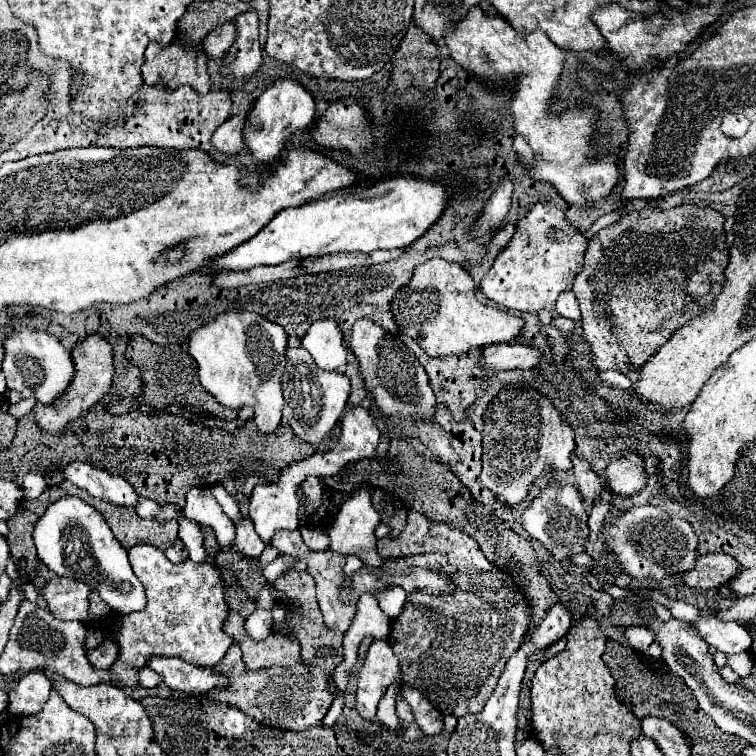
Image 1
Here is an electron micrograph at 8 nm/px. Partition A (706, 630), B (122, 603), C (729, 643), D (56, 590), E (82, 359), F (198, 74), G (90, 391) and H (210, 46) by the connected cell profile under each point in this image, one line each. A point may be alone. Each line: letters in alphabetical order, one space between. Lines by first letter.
A C
B
D
E G
F
H

